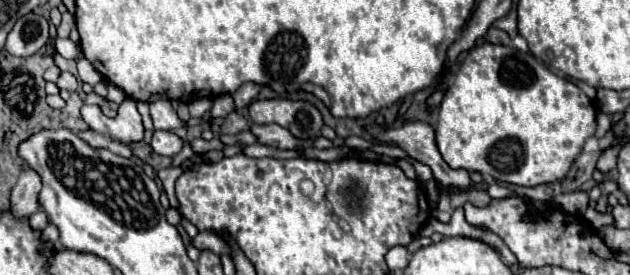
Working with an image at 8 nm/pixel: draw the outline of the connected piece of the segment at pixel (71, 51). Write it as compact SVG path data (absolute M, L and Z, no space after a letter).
M57 37L55 45L57 45L57 53L63 55L65 59L77 59L77 55L81 53L79 43L75 43L75 41L71 41L71 39L61 39L61 37Z

